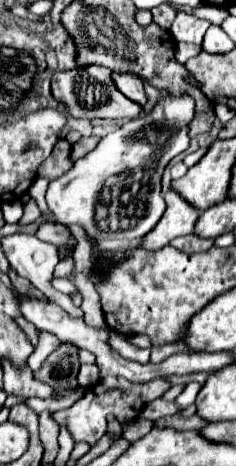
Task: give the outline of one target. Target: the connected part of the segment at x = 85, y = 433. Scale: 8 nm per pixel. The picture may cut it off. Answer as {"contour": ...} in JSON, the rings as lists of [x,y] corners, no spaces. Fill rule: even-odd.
{"contour":[[[102,378],[98,384],[88,388],[90,392],[86,392],[74,406],[60,410],[60,412],[54,412],[52,416],[58,424],[64,424],[70,430],[74,442],[88,442],[90,446],[94,446],[106,434],[108,414],[114,414],[120,424],[136,420],[140,410],[148,402],[162,398],[164,392],[170,390],[170,386],[172,384],[166,378],[156,378],[150,384],[132,384],[132,382],[126,382],[124,378]]]}

